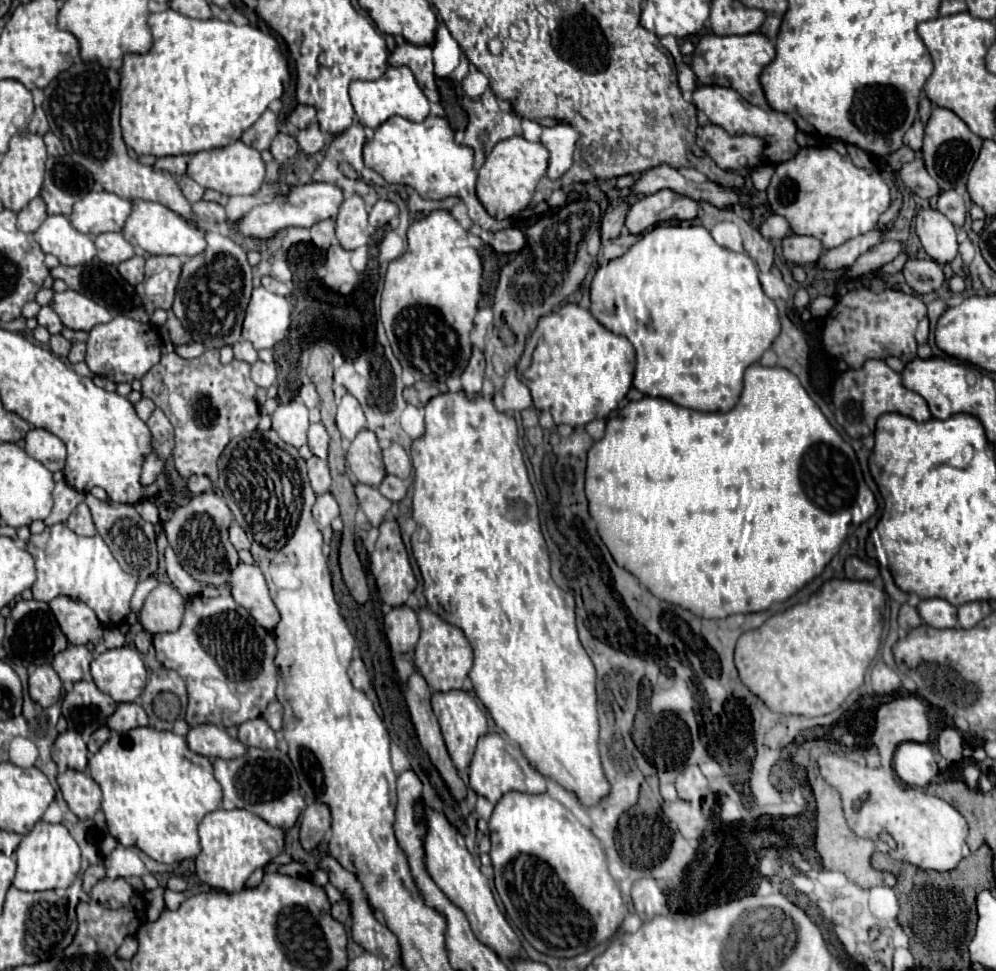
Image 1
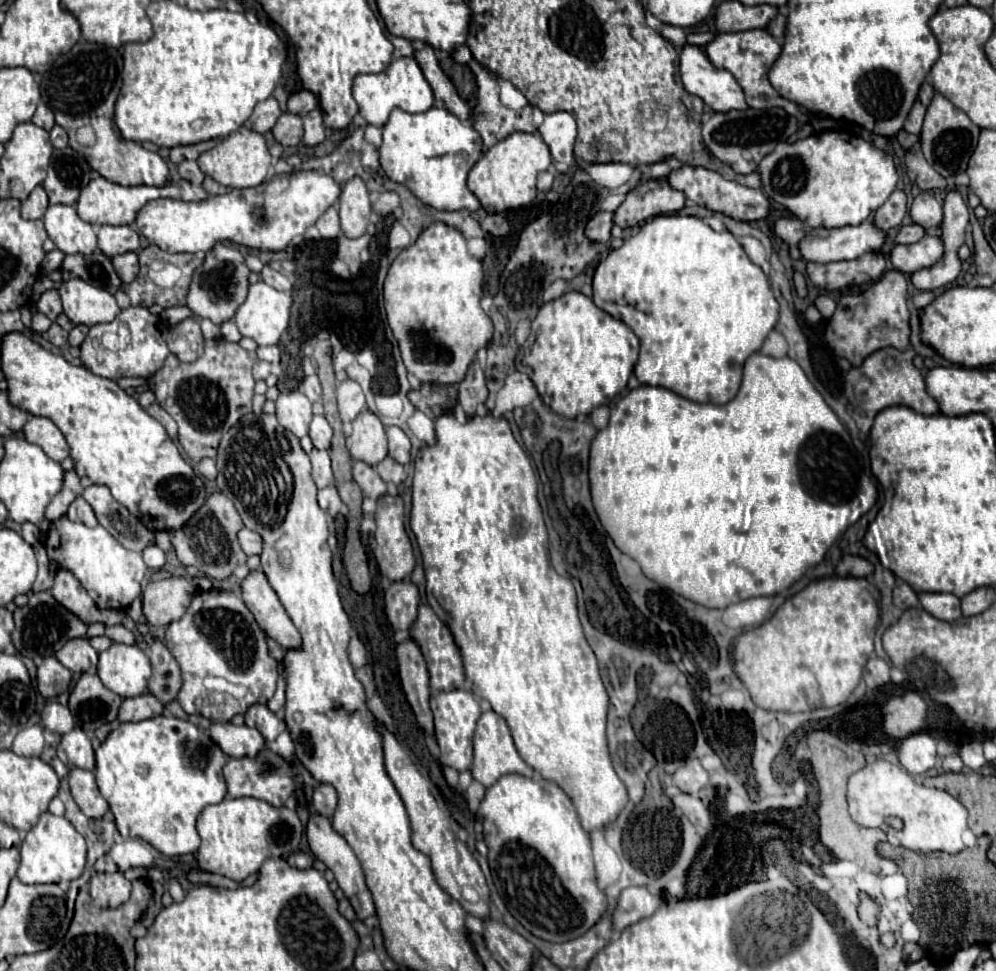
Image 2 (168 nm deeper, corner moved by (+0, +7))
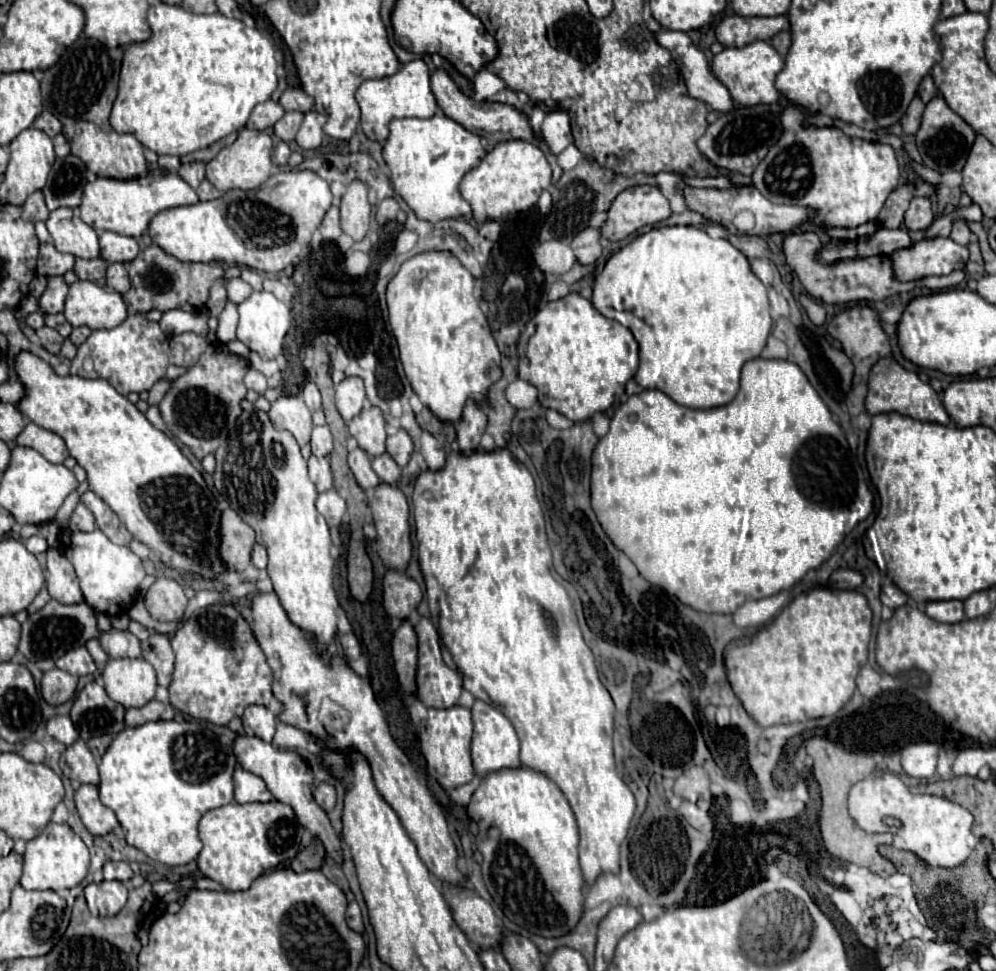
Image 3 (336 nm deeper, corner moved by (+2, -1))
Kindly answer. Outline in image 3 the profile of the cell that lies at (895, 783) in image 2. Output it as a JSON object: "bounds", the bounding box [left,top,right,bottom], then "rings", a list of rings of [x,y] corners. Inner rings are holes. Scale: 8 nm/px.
{"bounds":[848,773,974,867],"rings":[[[894,773],[870,775],[870,777],[858,781],[850,789],[848,809],[860,829],[864,829],[868,833],[892,831],[894,835],[900,835],[906,841],[906,849],[916,853],[928,865],[958,867],[970,857],[970,847],[966,845],[966,837],[970,835],[970,827],[972,827],[972,819],[974,819],[972,813],[944,797],[910,793],[908,787]],[[884,817],[894,817],[902,825],[888,827],[882,821]]]}

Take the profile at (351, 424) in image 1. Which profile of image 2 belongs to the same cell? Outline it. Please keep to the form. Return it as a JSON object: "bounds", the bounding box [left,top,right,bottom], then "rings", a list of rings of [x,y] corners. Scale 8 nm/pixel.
{"bounds":[338,381,366,423],"rings":[[[342,381],[338,387],[338,409],[344,423],[352,423],[360,411],[366,411],[366,399],[356,381]]]}

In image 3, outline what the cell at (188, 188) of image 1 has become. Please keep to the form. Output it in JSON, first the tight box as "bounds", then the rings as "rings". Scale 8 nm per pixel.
{"bounds":[178,161,206,187],"rings":[[[194,161],[194,163],[184,163],[178,171],[182,175],[182,179],[186,179],[186,183],[190,183],[190,187],[198,187],[200,181],[204,179],[206,175],[206,165],[200,163],[200,161]]]}

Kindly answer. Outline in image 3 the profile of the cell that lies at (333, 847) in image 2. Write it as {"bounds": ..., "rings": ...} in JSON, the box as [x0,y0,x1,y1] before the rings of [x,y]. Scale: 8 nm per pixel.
{"bounds":[234,735,342,861],"rings":[[[238,735],[236,741],[234,741],[234,753],[238,757],[238,763],[250,771],[250,773],[256,773],[258,777],[262,777],[270,789],[270,793],[274,795],[274,799],[290,805],[300,821],[302,827],[306,827],[314,837],[318,837],[328,855],[336,857],[338,861],[342,861],[342,845],[340,845],[340,839],[336,837],[326,813],[322,807],[318,807],[316,801],[312,801],[312,783],[314,783],[314,777],[312,777],[312,771],[310,767],[306,765],[306,761],[296,753],[296,751],[286,751],[286,749],[274,749],[270,743],[264,743],[262,739],[258,737],[248,737],[248,735]]]}

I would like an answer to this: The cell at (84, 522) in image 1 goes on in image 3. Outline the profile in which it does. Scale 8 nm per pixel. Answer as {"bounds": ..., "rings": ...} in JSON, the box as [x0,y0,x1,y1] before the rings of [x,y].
{"bounds":[70,503,96,531],"rings":[[[78,503],[78,507],[74,509],[72,517],[70,517],[70,529],[72,531],[94,531],[96,523],[94,523],[94,515],[88,507],[84,507],[82,503]]]}

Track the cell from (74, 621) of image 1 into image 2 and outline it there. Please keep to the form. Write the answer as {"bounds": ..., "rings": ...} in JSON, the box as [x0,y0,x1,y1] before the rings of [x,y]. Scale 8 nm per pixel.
{"bounds":[50,569,122,625],"rings":[[[58,569],[54,587],[50,589],[52,597],[68,607],[76,617],[80,617],[86,625],[92,623],[104,623],[104,625],[118,625],[122,621],[122,611],[110,611],[110,609],[100,609],[96,603],[88,597],[86,589],[78,583],[78,579],[64,569]]]}

